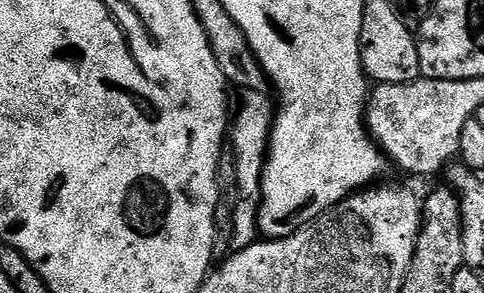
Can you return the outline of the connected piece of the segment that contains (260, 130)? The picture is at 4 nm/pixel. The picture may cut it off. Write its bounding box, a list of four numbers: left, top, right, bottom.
[230,92,274,252]

